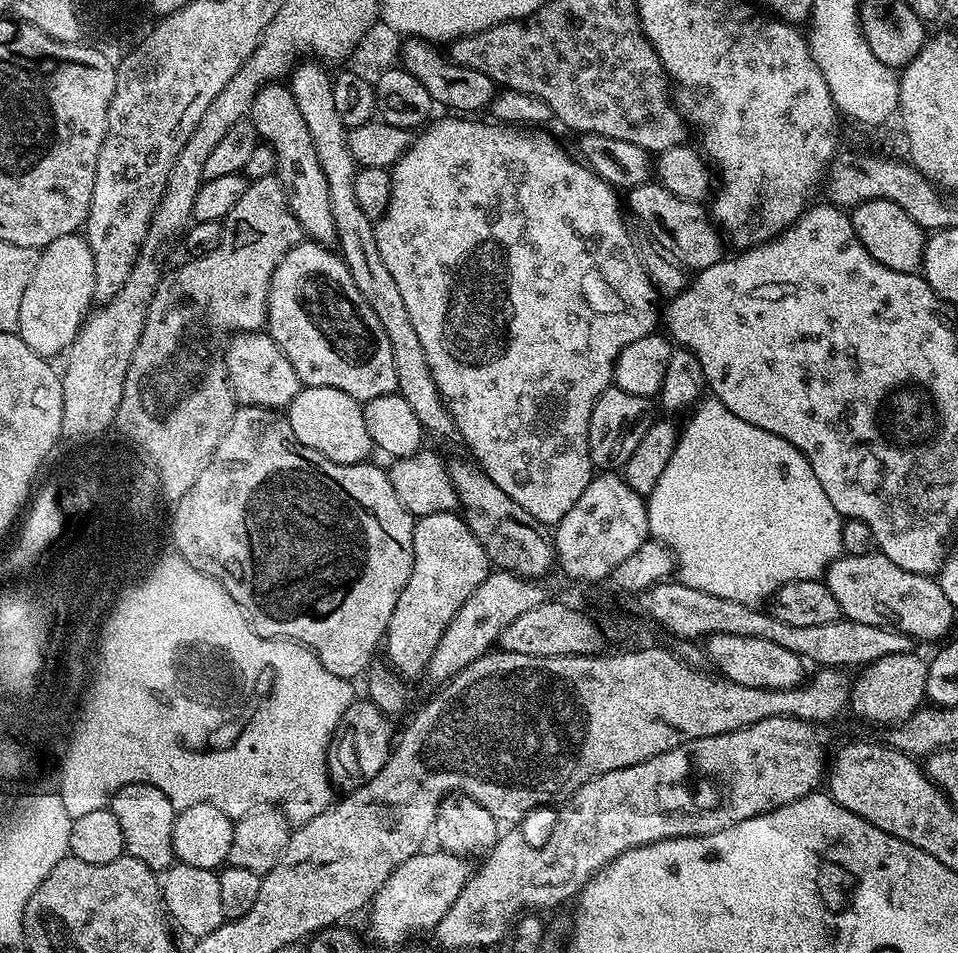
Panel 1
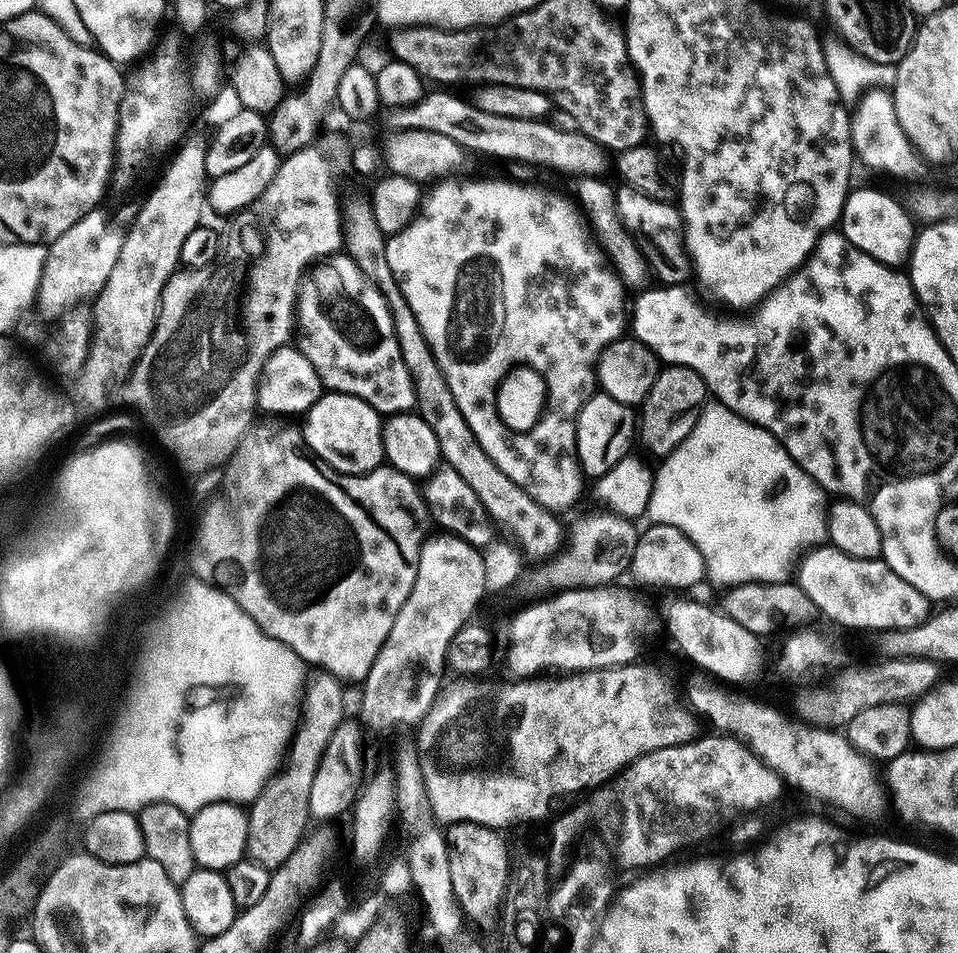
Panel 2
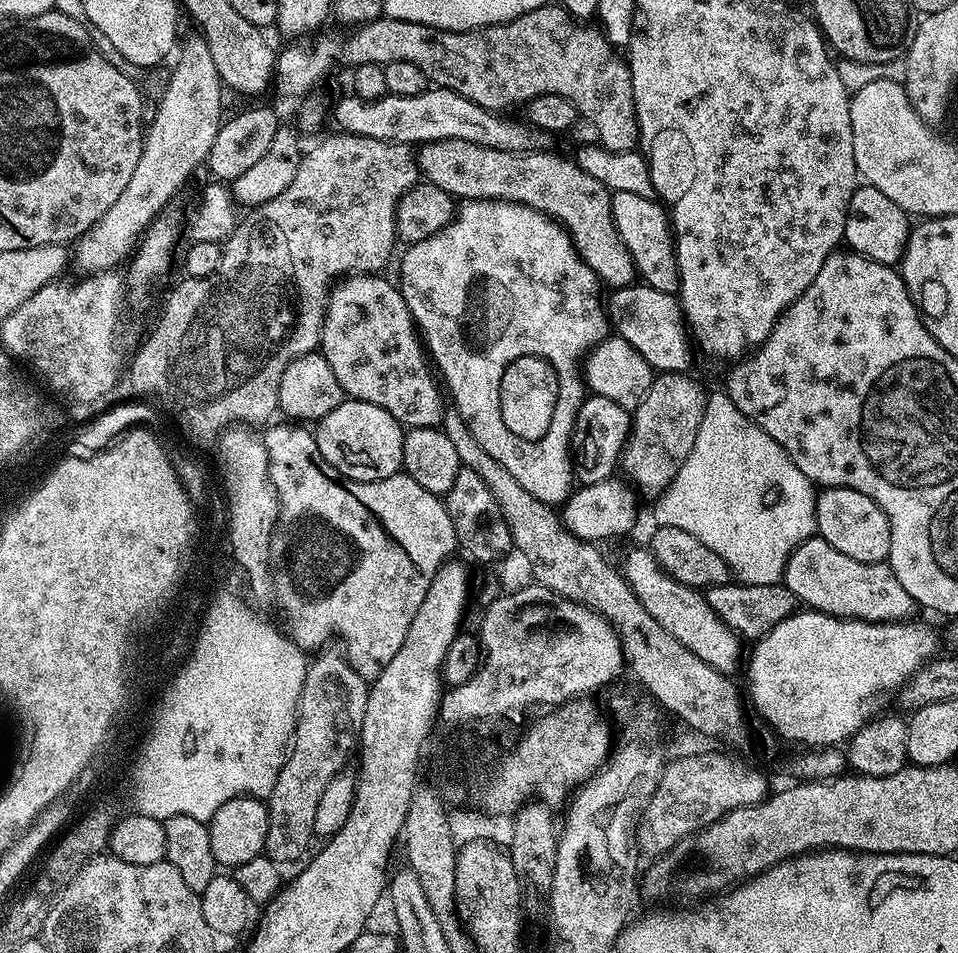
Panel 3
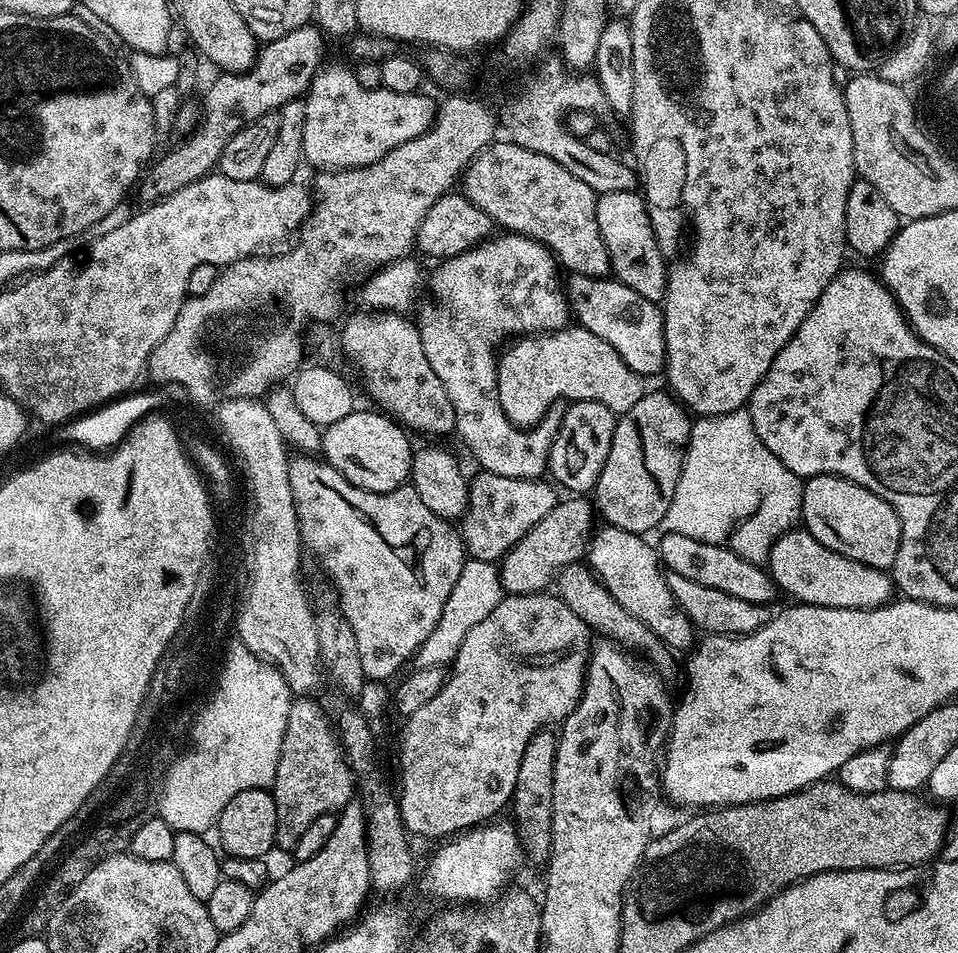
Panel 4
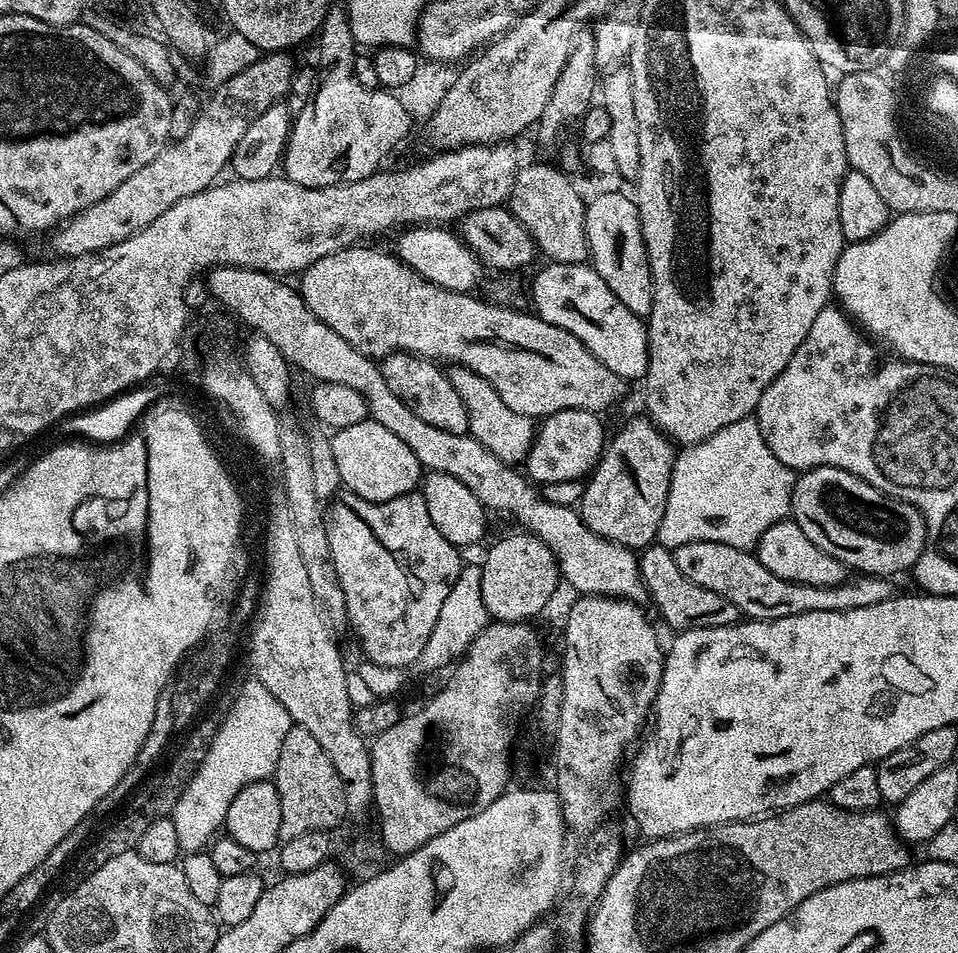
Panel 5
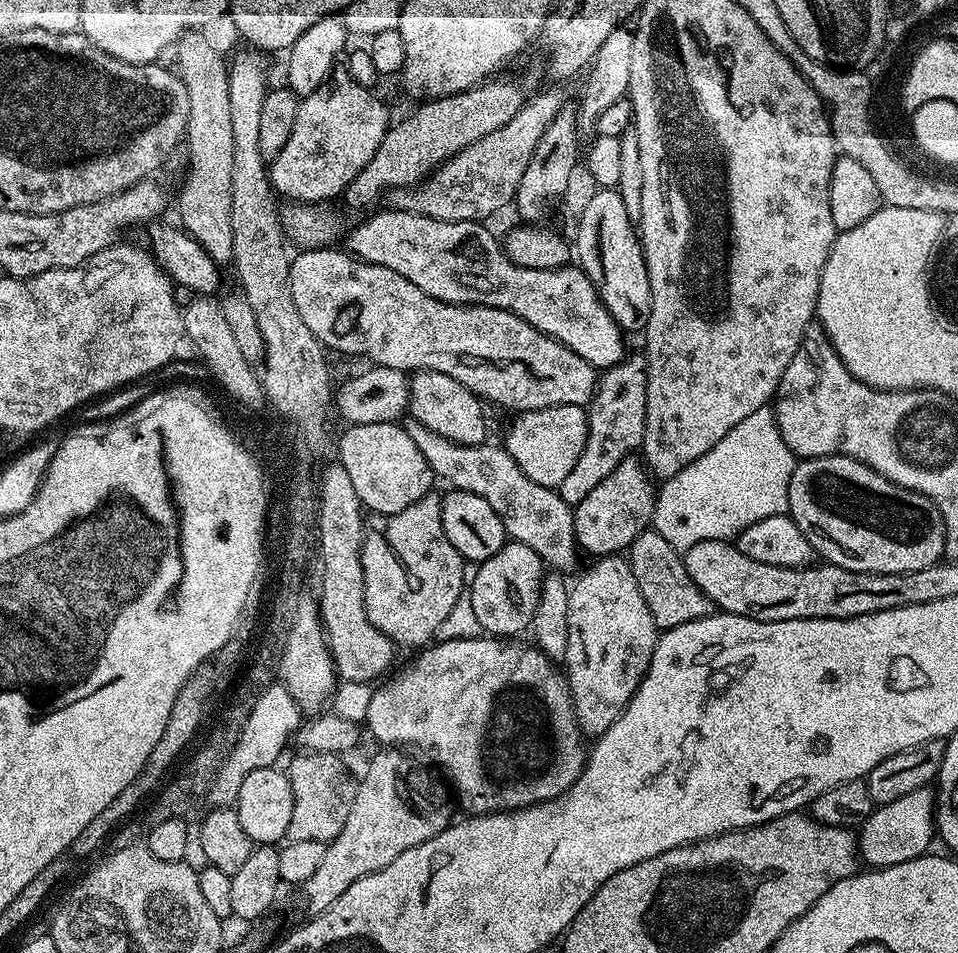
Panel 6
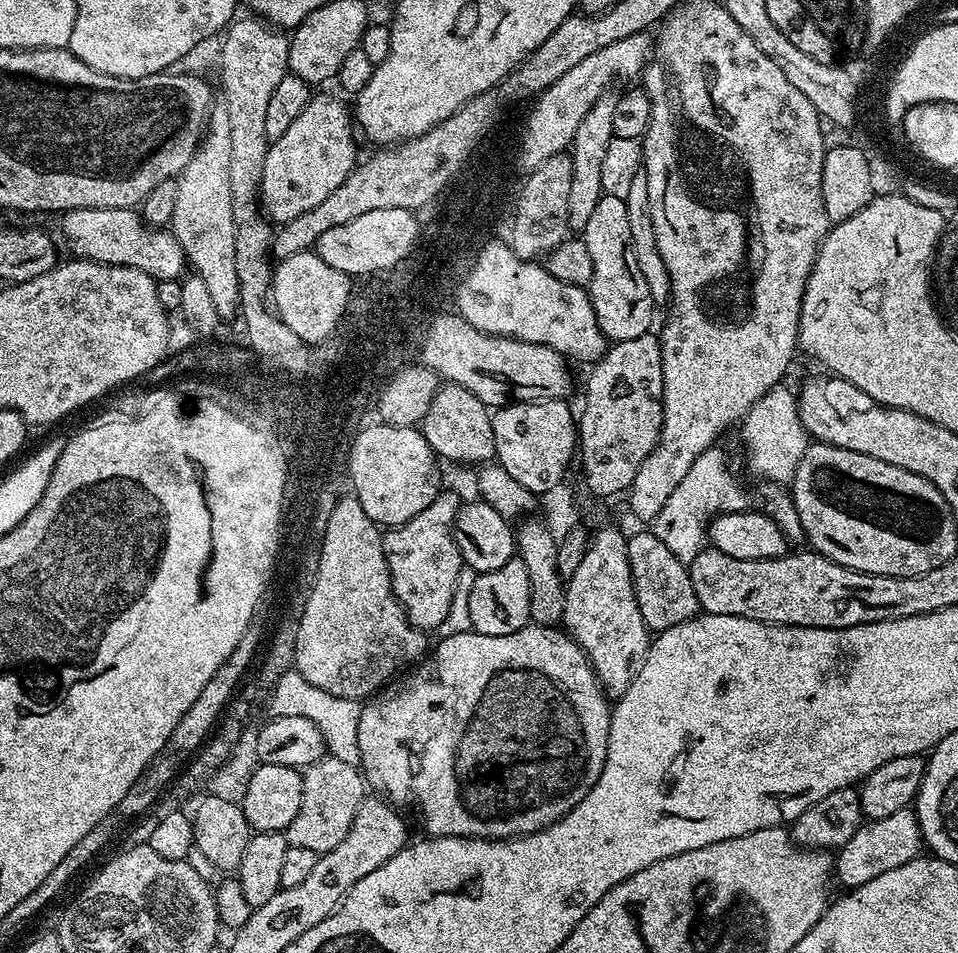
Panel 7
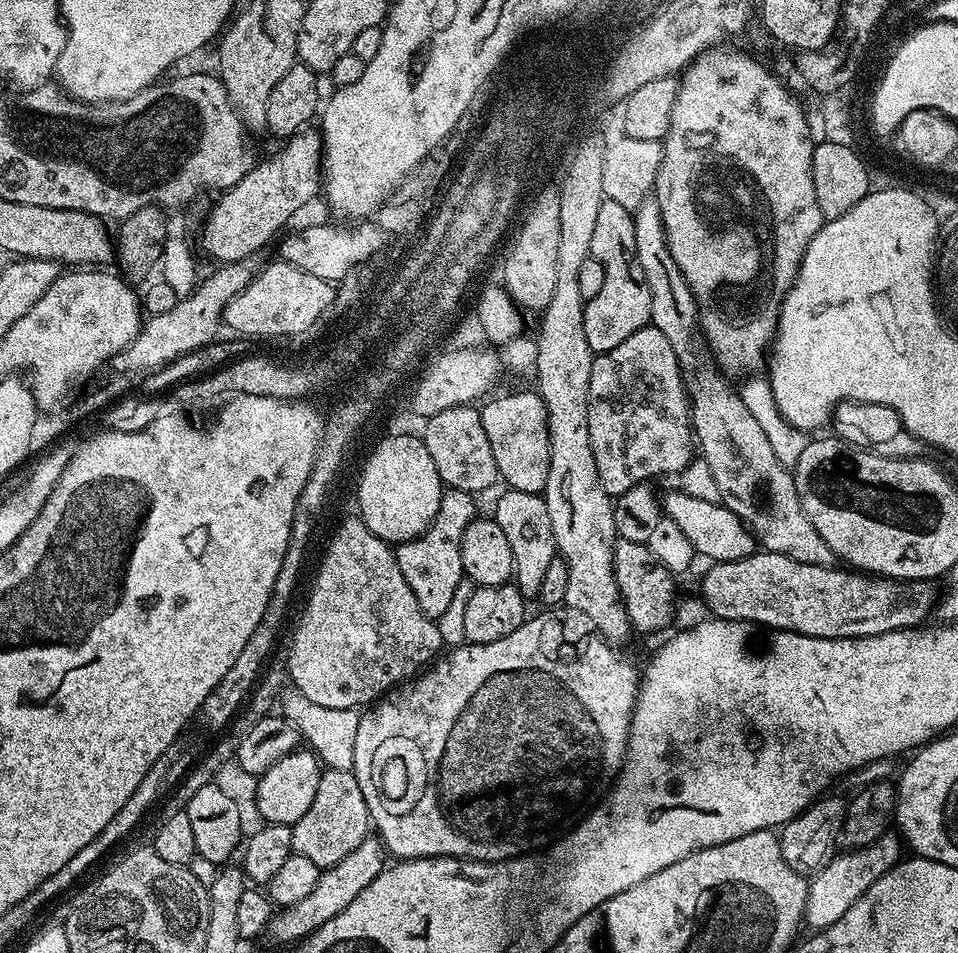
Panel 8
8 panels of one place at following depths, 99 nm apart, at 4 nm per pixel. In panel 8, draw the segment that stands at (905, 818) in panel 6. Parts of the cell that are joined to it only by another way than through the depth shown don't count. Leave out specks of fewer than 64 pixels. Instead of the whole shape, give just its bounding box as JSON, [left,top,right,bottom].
[803,834,902,930]

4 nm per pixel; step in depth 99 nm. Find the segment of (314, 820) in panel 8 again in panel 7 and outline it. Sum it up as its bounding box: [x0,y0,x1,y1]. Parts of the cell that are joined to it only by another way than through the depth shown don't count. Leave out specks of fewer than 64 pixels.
[283,754,366,854]

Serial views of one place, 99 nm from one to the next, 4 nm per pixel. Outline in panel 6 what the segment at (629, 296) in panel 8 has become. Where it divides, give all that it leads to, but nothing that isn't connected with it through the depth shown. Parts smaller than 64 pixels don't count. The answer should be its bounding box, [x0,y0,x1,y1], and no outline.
[574,188,650,333]

